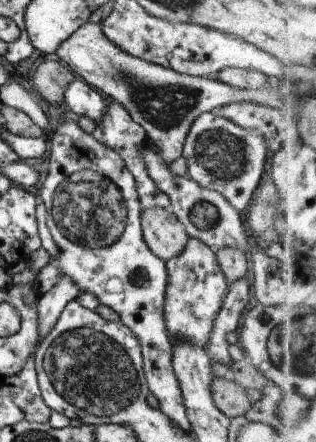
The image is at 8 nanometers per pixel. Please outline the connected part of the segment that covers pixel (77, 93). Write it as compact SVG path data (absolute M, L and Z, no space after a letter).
M77 80L68 85L64 103L74 114L86 116L95 123L102 121L108 110L106 98L102 93L88 83Z

